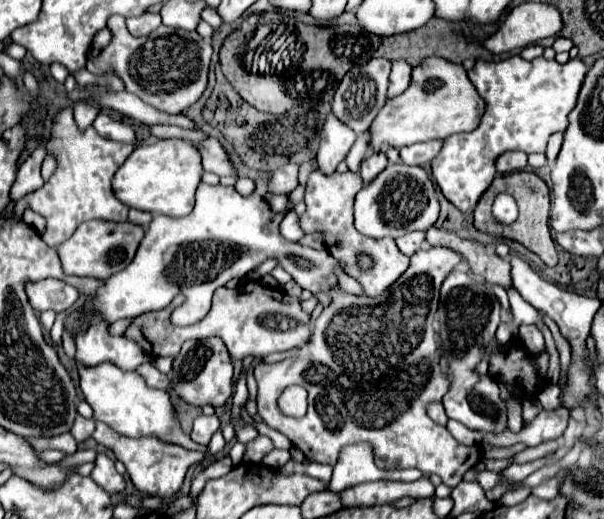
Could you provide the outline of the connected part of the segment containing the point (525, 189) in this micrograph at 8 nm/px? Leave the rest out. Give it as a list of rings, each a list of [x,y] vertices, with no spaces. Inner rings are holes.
[[[514,171],[514,173],[508,173],[508,175],[496,175],[496,179],[492,181],[492,185],[484,191],[484,195],[480,197],[480,201],[476,203],[476,209],[474,209],[474,225],[478,231],[482,233],[492,233],[492,235],[498,235],[498,237],[508,237],[508,239],[514,239],[518,243],[522,243],[526,249],[530,249],[532,253],[540,255],[540,259],[548,265],[548,267],[554,267],[558,263],[558,253],[556,253],[556,247],[554,247],[554,241],[550,237],[550,227],[548,227],[548,221],[550,221],[550,189],[546,185],[546,181],[542,177],[538,177],[534,171]],[[498,193],[508,193],[516,199],[518,203],[518,219],[510,225],[504,225],[500,223],[494,215],[492,215],[492,203],[494,203],[494,197]]]

